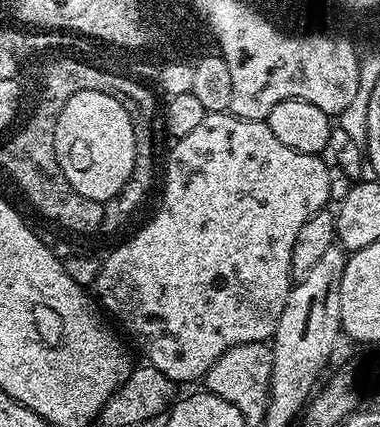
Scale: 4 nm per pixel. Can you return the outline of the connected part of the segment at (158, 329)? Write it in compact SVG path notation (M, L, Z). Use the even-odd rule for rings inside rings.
M211 111L204 117L204 121L200 121L200 125L196 125L196 129L192 129L192 133L188 133L188 137L177 140L173 146L170 160L166 163L166 188L162 191L162 204L159 205L158 212L131 239L124 240L106 260L101 260L98 280L94 283L93 290L98 291L96 299L104 308L105 314L115 315L119 323L117 326L123 332L126 330L138 342L139 349L146 354L145 362L160 369L160 373L164 373L175 385L182 385L193 379L201 380L217 359L236 345L273 340L280 313L284 313L284 305L290 296L290 266L296 233L300 233L300 225L304 225L304 221L308 221L330 203L330 194L327 160L288 149L288 145L283 145L261 119L242 119L225 111Z

